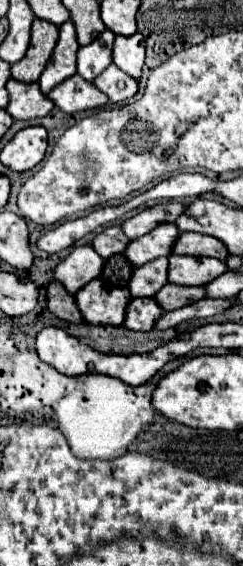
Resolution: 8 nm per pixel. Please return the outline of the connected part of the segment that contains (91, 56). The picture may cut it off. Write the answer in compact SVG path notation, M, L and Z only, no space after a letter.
M106 29L98 39L94 39L94 43L78 49L78 75L80 77L84 77L86 81L92 81L112 63L114 37L116 35Z

